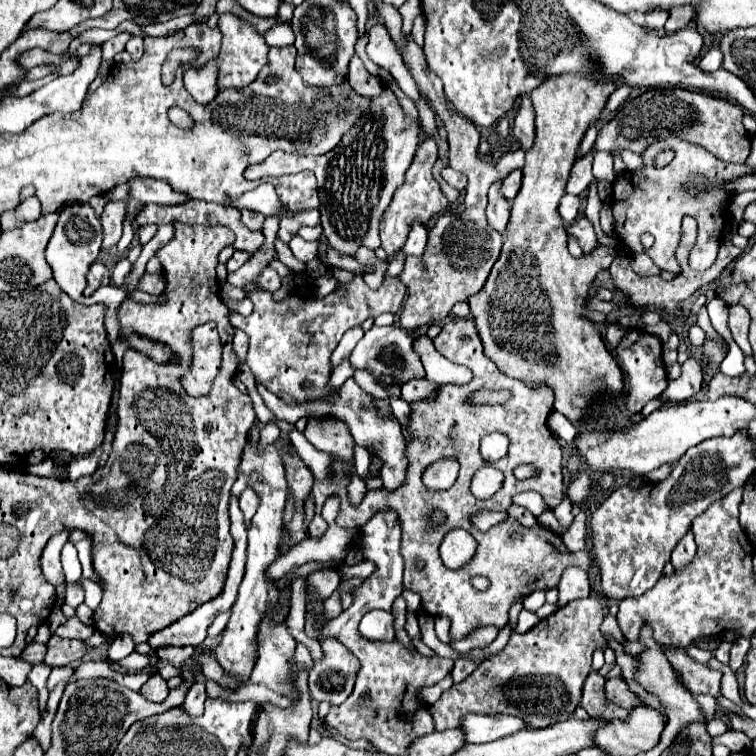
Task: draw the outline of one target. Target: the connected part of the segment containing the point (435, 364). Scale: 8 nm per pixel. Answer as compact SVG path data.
M426 335L416 337L412 347L414 347L414 351L418 353L418 357L420 357L422 365L424 365L428 381L438 383L438 385L442 385L442 383L464 385L464 383L468 383L472 379L470 369L460 367L460 365L448 361L446 357L442 357L440 353L436 353L432 341Z

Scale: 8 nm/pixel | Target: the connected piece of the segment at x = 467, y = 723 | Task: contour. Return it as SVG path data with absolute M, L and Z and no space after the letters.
M466 715L462 729L466 731L466 743L490 743L530 727L524 719L512 715Z

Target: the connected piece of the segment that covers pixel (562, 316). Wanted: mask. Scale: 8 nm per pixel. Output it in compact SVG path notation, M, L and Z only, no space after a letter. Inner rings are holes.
M558 75L544 79L540 87L532 89L530 99L536 111L536 139L534 147L526 151L524 179L518 195L512 199L512 215L504 233L502 253L498 263L492 267L490 277L472 299L468 299L472 317L476 321L480 339L484 343L484 355L504 371L504 375L526 381L526 383L546 383L554 389L556 401L554 411L566 415L572 423L580 421L586 415L586 407L592 397L602 389L612 393L622 391L622 371L614 357L608 353L606 343L598 329L582 317L582 305L586 303L590 285L600 269L608 269L616 257L618 239L612 235L614 245L596 247L594 253L582 255L580 259L572 257L566 245L566 229L560 219L558 205L564 197L564 189L570 177L570 169L576 161L578 145L586 135L588 127L600 119L600 113L606 107L608 97L616 91L616 83L596 83L590 75Z

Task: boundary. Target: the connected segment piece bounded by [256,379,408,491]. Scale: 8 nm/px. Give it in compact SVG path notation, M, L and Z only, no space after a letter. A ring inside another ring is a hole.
M348 379L342 387L340 387L340 395L328 399L328 401L312 401L312 403L304 403L304 405L286 405L282 399L278 399L274 393L270 393L266 387L262 387L260 383L256 383L256 389L260 393L260 397L264 399L266 407L274 413L274 417L278 419L284 419L288 423L296 423L298 419L302 417L308 417L310 413L312 415L336 415L338 419L344 419L350 427L350 433L356 441L356 445L368 449L372 455L376 455L380 461L382 461L382 467L380 467L380 477L384 481L384 487L388 491L394 491L398 485L404 483L404 477L406 477L406 465L408 465L408 459L404 455L404 447L406 447L406 441L402 437L402 431L400 431L400 423L396 423L396 417L394 415L380 415L380 411L376 411L374 407L374 401L376 397L370 395L370 393L364 393L364 389L360 385L354 383L354 379Z

